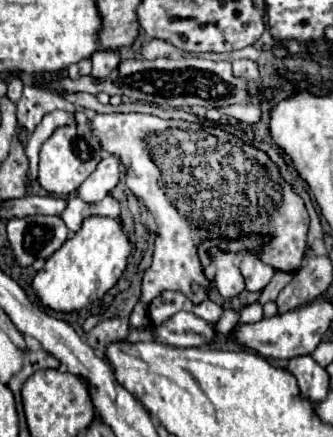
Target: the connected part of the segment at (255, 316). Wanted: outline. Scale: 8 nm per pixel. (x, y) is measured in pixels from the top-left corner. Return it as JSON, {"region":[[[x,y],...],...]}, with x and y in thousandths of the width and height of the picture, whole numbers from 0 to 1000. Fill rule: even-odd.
{"region":[[[775,691],[733,700],[733,709],[721,714],[721,741],[775,737],[781,728],[793,728],[793,705],[787,705],[787,696],[775,696]]]}

